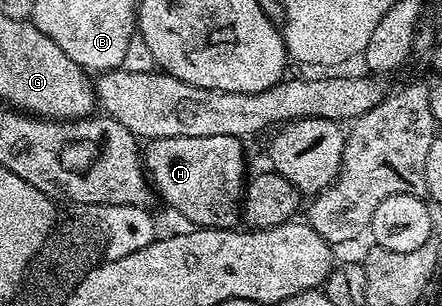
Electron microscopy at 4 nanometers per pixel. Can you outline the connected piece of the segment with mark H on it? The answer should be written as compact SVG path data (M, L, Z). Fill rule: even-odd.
M213 134L209 138L178 136L153 140L145 148L145 171L158 199L160 196L173 211L192 220L192 225L229 228L240 215L248 175L243 144L240 137L225 134Z

